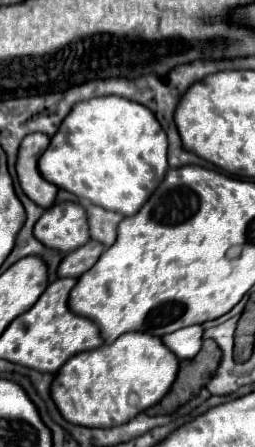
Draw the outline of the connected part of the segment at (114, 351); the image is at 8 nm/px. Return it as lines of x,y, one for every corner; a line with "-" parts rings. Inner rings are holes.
127,333
121,335
115,343
101,345
93,351
87,353
83,351
81,355
73,355
71,359
67,359
67,363
55,373
49,389
51,389
51,399
55,401
61,417
67,423
75,423
81,427
115,427
119,423
127,423
127,419
133,419
143,409
159,403
173,385
177,369
179,369
177,357
163,345
159,337
143,333
-
131,395
137,397
137,403
129,403

